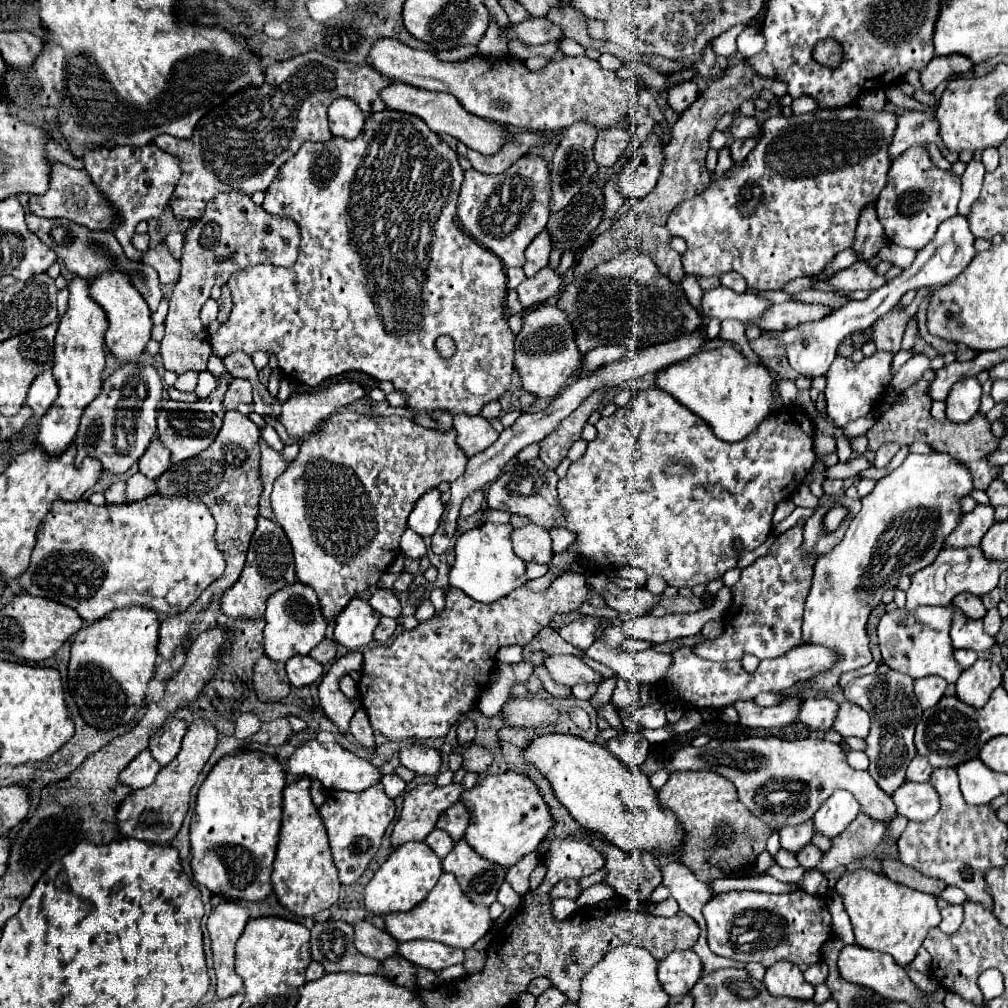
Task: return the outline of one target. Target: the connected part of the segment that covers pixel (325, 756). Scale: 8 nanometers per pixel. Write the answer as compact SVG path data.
M317 739L301 745L289 759L287 767L291 773L295 773L299 777L307 775L311 779L321 781L327 789L341 789L341 791L363 791L367 787L381 783L381 779L383 779L383 773L377 767L373 767L369 761L343 749L339 743L319 743Z

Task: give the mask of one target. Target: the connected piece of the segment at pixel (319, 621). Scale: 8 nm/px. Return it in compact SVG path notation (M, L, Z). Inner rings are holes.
M295 583L285 587L283 591L277 591L267 601L265 609L265 655L273 661L287 661L293 655L307 655L323 637L327 623L323 621L323 615L319 613L319 601L315 591L303 583Z

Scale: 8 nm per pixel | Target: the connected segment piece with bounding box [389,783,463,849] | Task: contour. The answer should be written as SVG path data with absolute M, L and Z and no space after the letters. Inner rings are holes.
M427 783L409 791L403 801L401 817L395 823L393 833L389 837L391 849L397 849L399 845L409 841L423 841L429 835L429 831L435 829L439 815L447 811L451 805L455 805L461 793L463 787L455 783L445 787Z

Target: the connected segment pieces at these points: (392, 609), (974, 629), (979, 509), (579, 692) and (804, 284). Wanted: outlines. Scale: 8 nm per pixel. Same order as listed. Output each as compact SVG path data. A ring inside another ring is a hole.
M379 589L379 591L375 591L375 593L371 595L369 603L371 603L371 607L373 607L375 611L379 611L379 613L385 615L385 617L397 619L397 617L401 615L401 603L399 603L399 599L395 597L393 591Z
M953 609L953 625L951 625L951 639L955 649L973 649L973 651L987 651L991 649L997 639L987 635L983 629L983 621L971 621L963 617L957 609Z
M977 505L971 513L965 513L959 521L959 527L949 535L945 547L969 547L979 545L983 535L993 525L993 507Z
M579 683L573 689L573 697L577 699L591 699L591 695L597 691L597 685L595 683Z
M801 277L801 279L795 279L795 281L791 281L789 285L785 285L785 287L783 287L783 291L785 291L785 293L789 293L789 295L793 295L793 293L799 293L799 291L803 291L803 289L809 289L809 285L811 285L811 283L815 283L815 279Z

